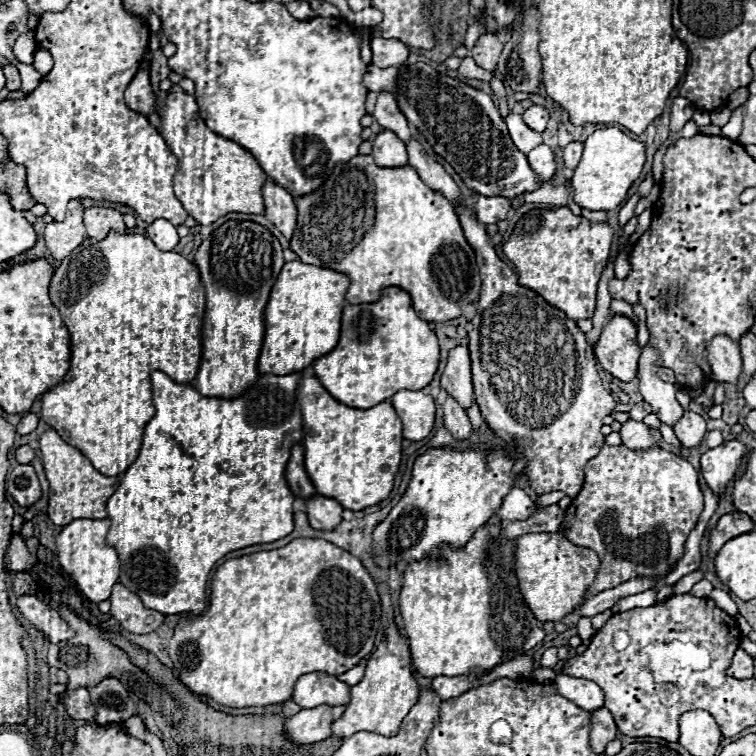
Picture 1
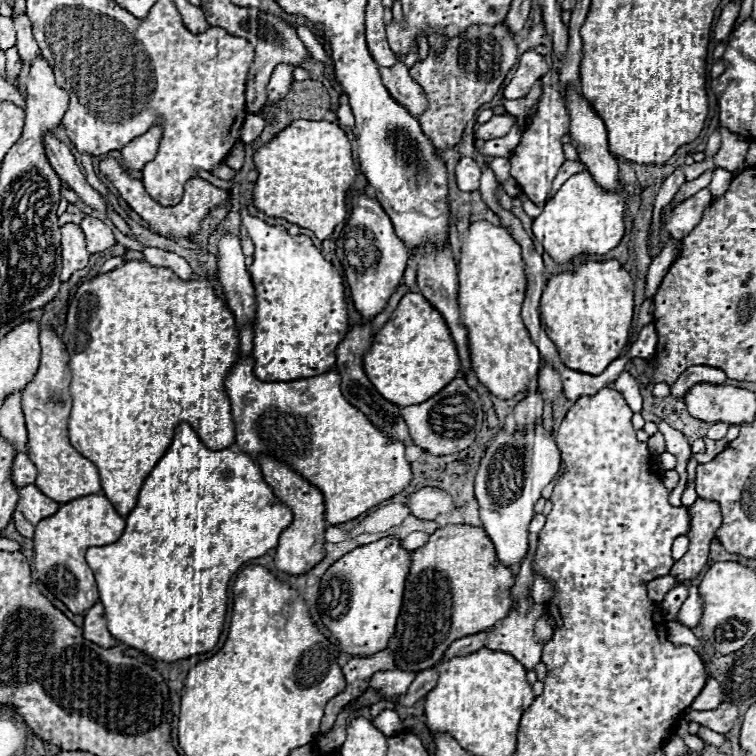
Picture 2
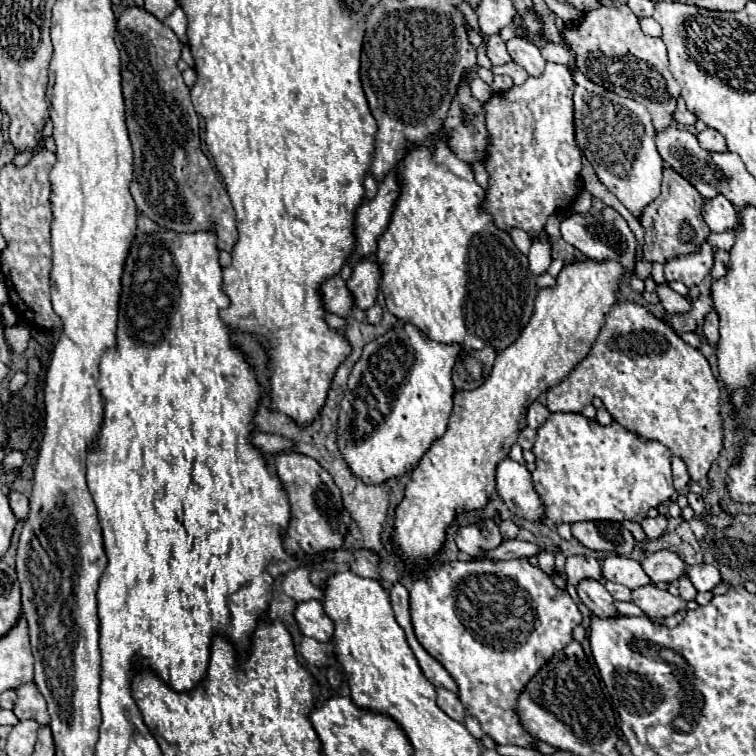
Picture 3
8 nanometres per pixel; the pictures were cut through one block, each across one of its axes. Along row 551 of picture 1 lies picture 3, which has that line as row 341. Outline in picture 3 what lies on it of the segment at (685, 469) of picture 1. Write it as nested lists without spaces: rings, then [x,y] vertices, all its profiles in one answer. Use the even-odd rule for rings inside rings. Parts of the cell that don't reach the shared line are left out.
[[[618,300],[612,306],[588,356],[580,360],[562,382],[548,388],[546,394],[546,406],[550,412],[580,412],[592,402],[594,396],[602,398],[606,410],[618,424],[640,434],[642,438],[662,442],[674,456],[682,458],[692,482],[704,478],[712,462],[720,456],[724,436],[724,420],[720,416],[722,398],[720,384],[714,378],[708,360],[700,350],[688,346],[668,322],[656,318],[646,306],[634,300]]]

